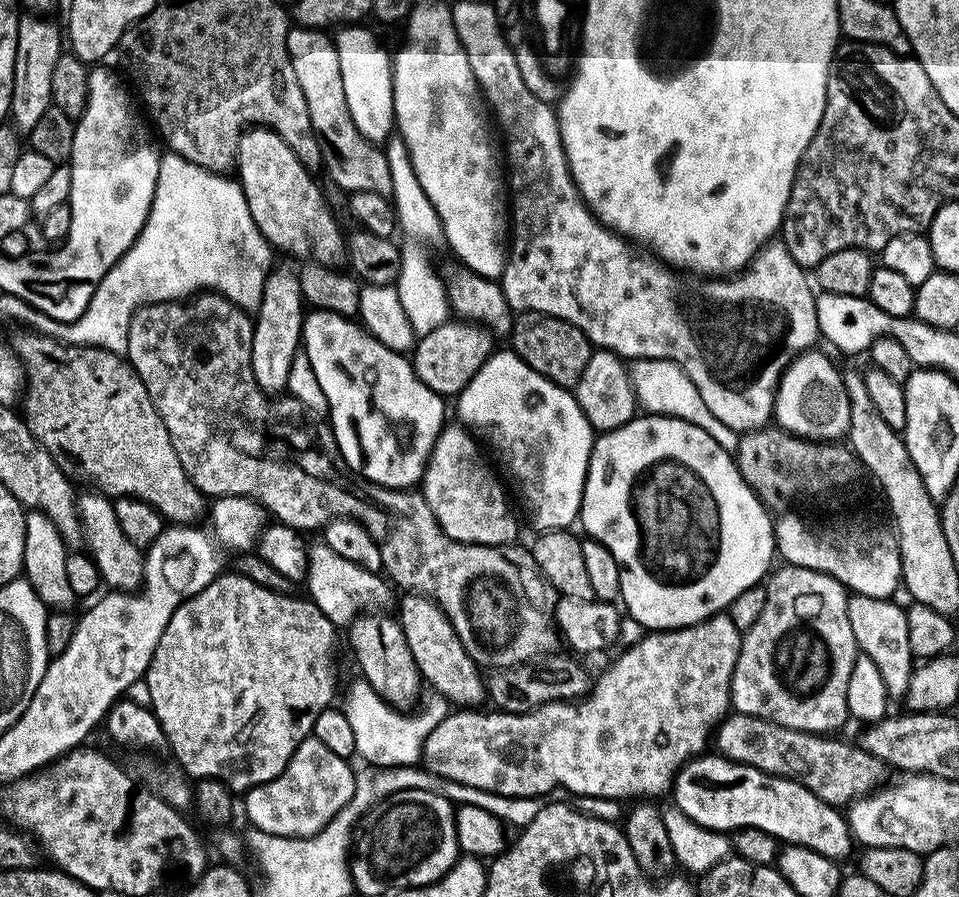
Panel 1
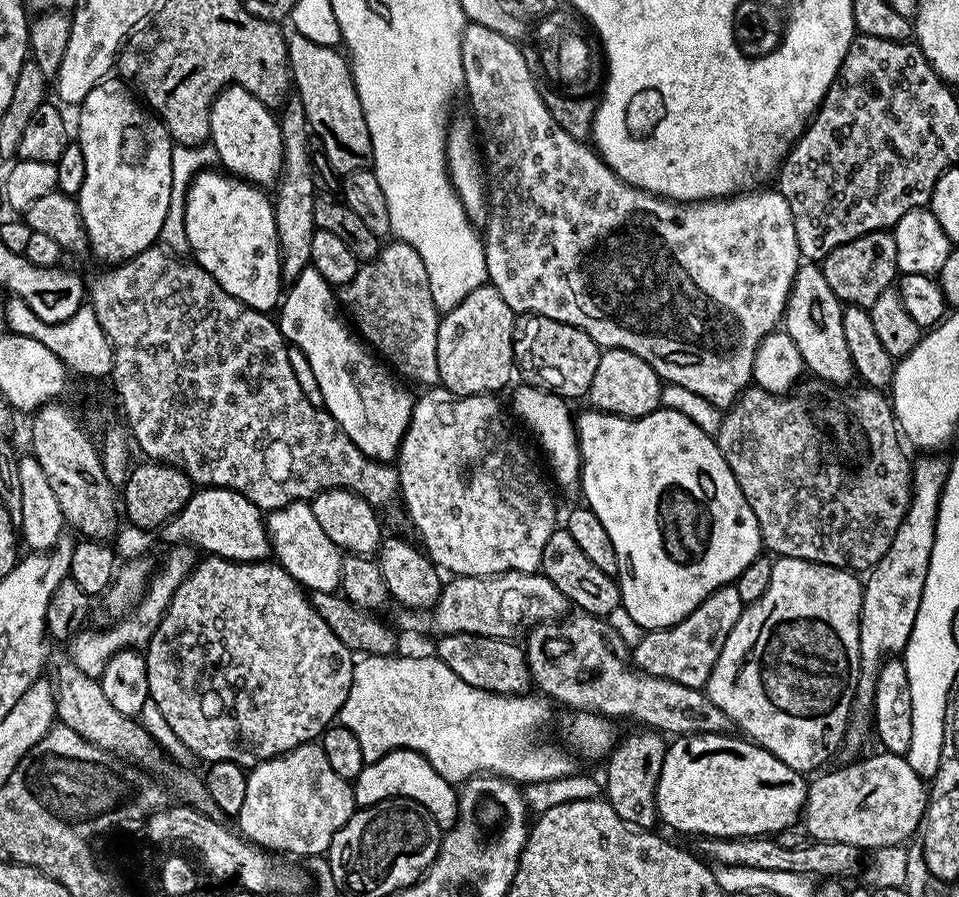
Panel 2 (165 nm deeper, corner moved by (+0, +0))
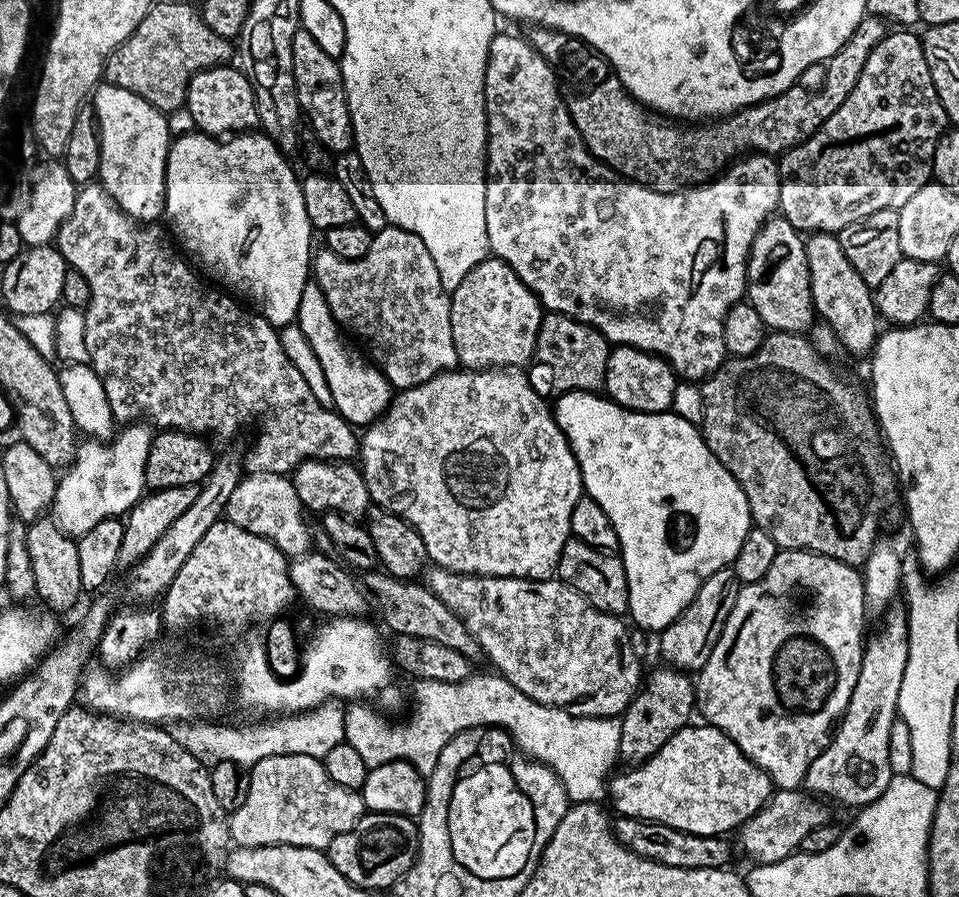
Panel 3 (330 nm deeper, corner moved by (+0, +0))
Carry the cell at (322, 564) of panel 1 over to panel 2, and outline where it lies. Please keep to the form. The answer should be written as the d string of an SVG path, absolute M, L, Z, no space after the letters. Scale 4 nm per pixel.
M297 502L288 504L284 508L273 508L267 513L268 541L272 544L275 559L294 577L297 584L303 586L309 593L314 591L326 591L335 593L340 586L340 561L342 553L340 549L326 538L322 526L314 519L314 510L311 503Z

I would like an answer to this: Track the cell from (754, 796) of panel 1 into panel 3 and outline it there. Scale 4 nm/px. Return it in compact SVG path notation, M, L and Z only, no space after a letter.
M707 722L699 723L678 730L678 734L674 734L674 738L670 738L670 742L666 742L666 746L662 746L658 754L644 764L624 770L628 772L617 771L611 777L608 796L619 815L662 822L690 834L724 836L731 828L732 831L739 829L751 816L758 814L761 806L772 797L772 780L749 756L738 750L738 746L725 732L719 732Z

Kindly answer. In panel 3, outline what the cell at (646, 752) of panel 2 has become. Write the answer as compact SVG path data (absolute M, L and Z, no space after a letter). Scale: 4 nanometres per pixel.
M671 666L656 668L652 673L647 673L642 687L630 702L628 709L619 717L622 738L620 739L620 760L628 766L644 764L678 730L682 730L693 719L696 703L696 686L689 673Z

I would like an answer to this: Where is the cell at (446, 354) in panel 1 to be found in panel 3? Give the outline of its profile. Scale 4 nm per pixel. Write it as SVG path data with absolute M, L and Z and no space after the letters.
M489 258L478 262L462 286L451 292L450 330L454 338L456 359L465 369L519 368L533 359L540 329L540 299L506 266L506 262Z

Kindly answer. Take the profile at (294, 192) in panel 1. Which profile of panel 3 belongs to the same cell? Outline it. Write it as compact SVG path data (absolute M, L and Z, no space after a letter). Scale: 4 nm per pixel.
M233 66L207 68L192 76L188 84L186 106L194 114L197 129L206 136L227 138L233 134L244 134L259 125L256 95L252 81Z

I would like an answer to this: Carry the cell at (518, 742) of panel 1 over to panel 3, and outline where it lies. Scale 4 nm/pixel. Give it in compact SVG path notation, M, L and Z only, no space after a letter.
M731 566L718 570L702 582L698 594L686 606L686 610L671 626L659 633L660 652L673 668L681 669L689 674L699 673L710 658L710 650L718 642L722 634L722 626L726 626L726 618L730 610L734 610L734 602L741 590L740 579L734 574Z

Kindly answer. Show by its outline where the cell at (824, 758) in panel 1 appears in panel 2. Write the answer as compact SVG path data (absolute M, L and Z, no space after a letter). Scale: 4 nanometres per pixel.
M577 611L576 616L572 615L568 614L561 619L535 625L526 636L528 669L532 675L533 685L537 689L540 687L539 691L549 701L557 700L558 703L565 704L576 712L595 712L604 718L629 716L630 719L640 723L637 725L647 726L661 734L673 732L671 735L676 738L729 731L730 721L726 718L726 714L722 714L722 710L718 710L718 706L714 706L714 702L710 702L707 691L682 686L661 676L647 676L633 665L629 645L624 645L623 638L608 625L607 619L590 616L582 611Z

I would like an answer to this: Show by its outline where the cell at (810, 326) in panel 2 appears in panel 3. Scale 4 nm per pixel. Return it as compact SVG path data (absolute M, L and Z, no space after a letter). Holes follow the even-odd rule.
M779 214L772 215L754 238L748 255L746 300L762 318L765 329L804 334L813 327L816 307L812 304L804 241L805 237ZM768 260L776 261L768 268Z

